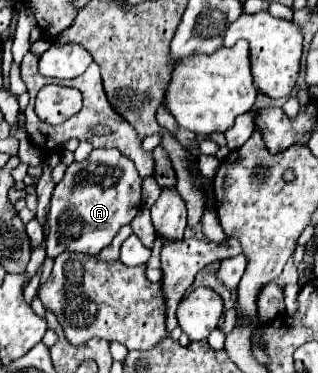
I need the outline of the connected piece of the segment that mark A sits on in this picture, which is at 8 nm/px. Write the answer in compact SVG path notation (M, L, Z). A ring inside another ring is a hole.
M94 149L88 159L70 163L50 197L46 257L54 259L62 251L98 255L112 243L120 227L128 225L140 211L140 189L142 179L134 163L116 149Z

